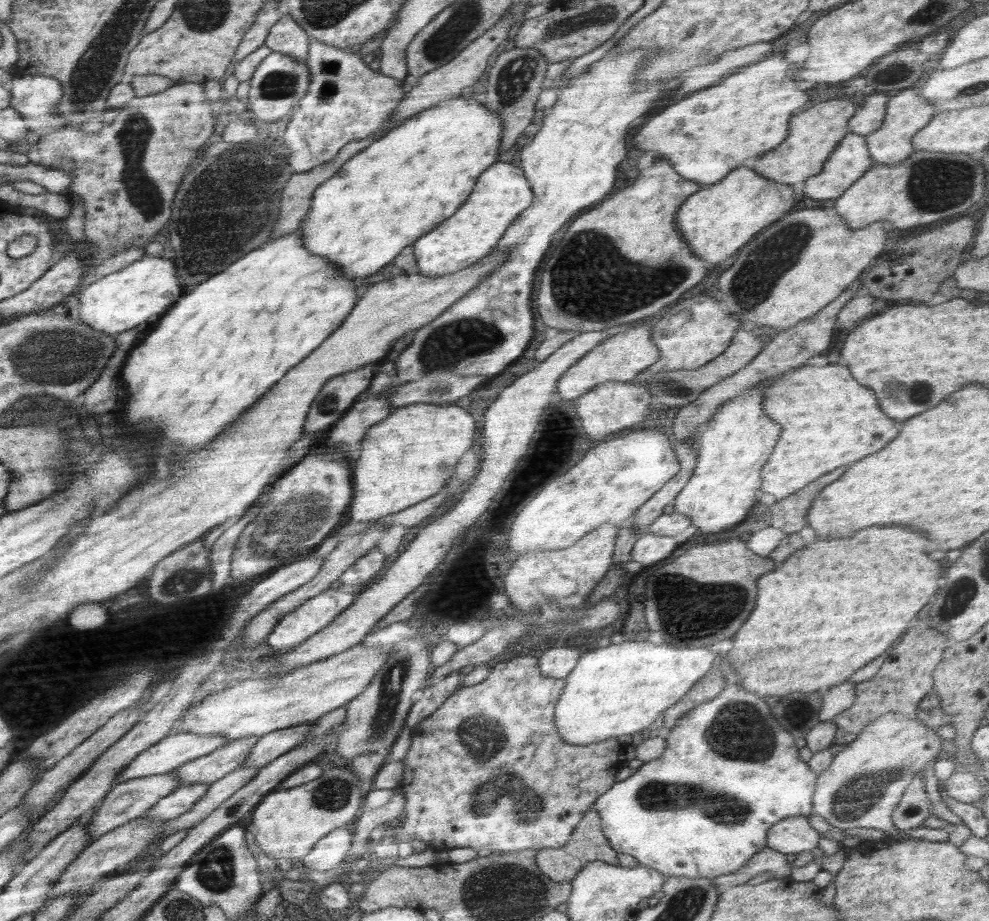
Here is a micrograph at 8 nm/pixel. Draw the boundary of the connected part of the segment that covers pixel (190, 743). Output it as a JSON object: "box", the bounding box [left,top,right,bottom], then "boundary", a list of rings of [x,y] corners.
{"box":[113,732,233,785],"boundary":[[[191,732],[169,734],[167,737],[156,742],[156,744],[153,744],[150,748],[143,750],[137,757],[134,757],[134,760],[131,760],[129,764],[124,766],[116,775],[113,784],[118,785],[133,778],[161,775],[170,772],[186,762],[214,752],[214,750],[228,744],[230,741],[233,742],[233,739],[225,738],[225,736],[220,736],[219,734],[192,734]]]}

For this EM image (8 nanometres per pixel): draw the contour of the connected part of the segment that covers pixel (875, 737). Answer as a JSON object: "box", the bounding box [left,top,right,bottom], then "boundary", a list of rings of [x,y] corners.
{"box":[811,712,942,839],"boundary":[[[900,712],[885,713],[884,716],[877,717],[864,728],[856,740],[847,744],[833,758],[828,768],[819,773],[811,800],[812,814],[821,816],[831,827],[839,830],[876,828],[884,831],[890,838],[902,839],[902,830],[896,828],[892,822],[893,810],[909,784],[916,778],[922,779],[926,764],[942,756],[942,741],[936,730],[929,729],[928,725],[916,717],[908,718]]]}

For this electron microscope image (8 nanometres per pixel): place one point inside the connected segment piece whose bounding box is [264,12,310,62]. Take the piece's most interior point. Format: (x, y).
(286, 36)

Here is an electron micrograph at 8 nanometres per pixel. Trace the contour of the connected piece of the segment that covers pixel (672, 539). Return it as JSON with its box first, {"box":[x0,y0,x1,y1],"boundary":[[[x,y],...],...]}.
{"box":[631,532,692,566],"boundary":[[[643,532],[632,549],[631,562],[650,566],[658,560],[664,560],[668,554],[672,554],[674,548],[678,548],[688,538],[692,538],[688,532],[682,532],[676,536],[658,536],[650,532]]]}

